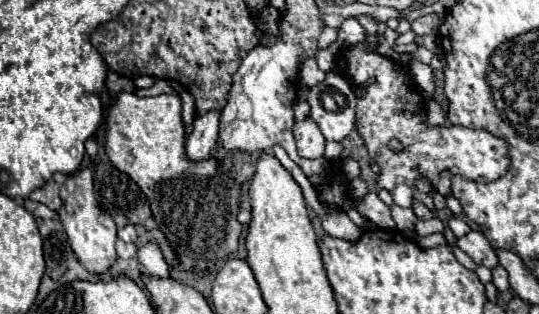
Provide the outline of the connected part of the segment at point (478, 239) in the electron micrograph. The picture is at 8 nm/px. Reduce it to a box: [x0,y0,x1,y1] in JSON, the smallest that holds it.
[456,230,498,268]

